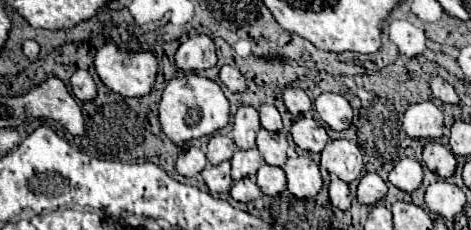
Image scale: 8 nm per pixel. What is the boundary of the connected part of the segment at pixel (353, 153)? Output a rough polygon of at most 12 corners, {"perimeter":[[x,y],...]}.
{"perimeter":[[338,138],[322,150],[322,168],[344,182],[360,176],[362,152]]}

